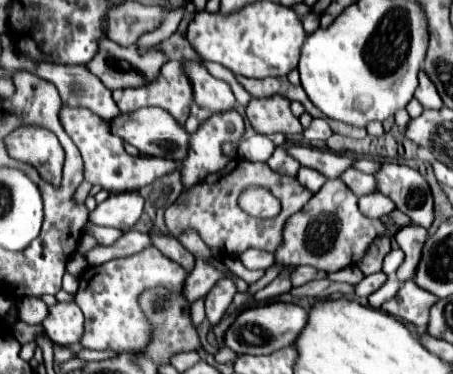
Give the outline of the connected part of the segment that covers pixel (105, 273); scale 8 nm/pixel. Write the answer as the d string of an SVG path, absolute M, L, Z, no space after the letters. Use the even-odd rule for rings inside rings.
M155 247L143 249L141 253L129 257L113 259L99 267L87 267L79 275L79 291L75 295L75 303L85 315L85 331L79 343L85 349L139 353L149 343L149 323L145 323L137 295L149 287L167 287L171 291L181 291L185 275L187 273L179 263L167 259Z

